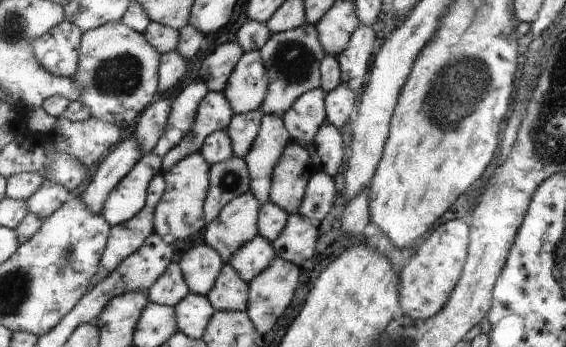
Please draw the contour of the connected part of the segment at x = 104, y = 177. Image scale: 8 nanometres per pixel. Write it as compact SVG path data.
M128 132L102 161L91 184L83 193L87 207L95 215L104 213L111 192L141 156L136 139Z

